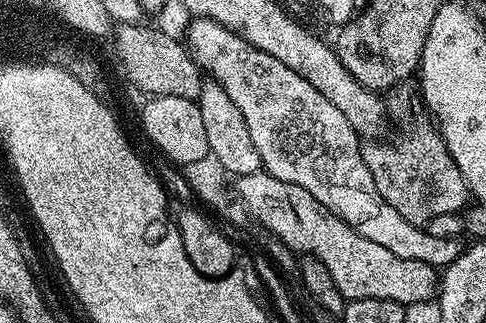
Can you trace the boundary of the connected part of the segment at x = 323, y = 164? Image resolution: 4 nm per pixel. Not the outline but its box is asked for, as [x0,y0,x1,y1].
[186,16,432,250]

